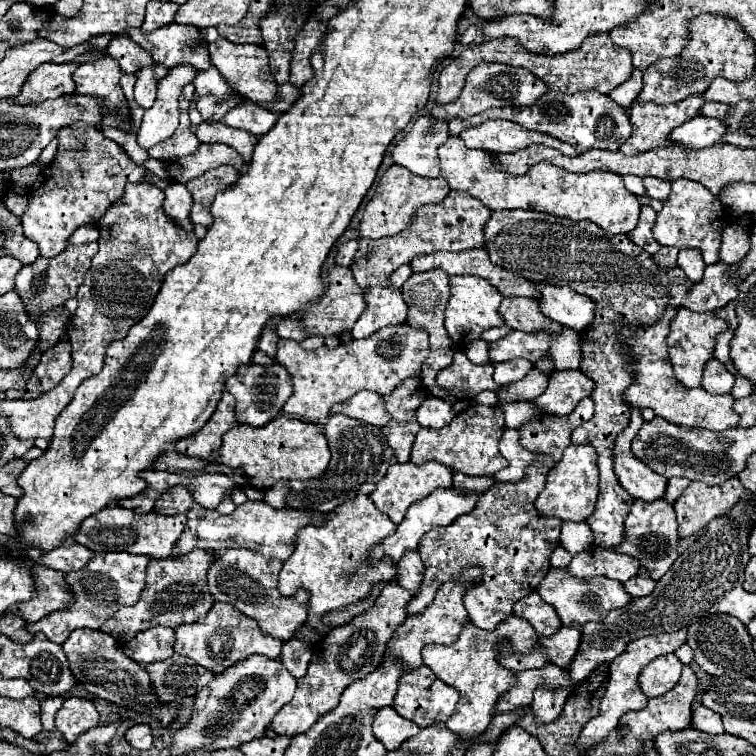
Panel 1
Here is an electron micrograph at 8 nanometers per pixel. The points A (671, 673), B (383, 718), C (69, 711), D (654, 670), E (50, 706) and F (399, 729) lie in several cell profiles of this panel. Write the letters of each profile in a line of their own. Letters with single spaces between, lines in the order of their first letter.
A D
B F
C
E

